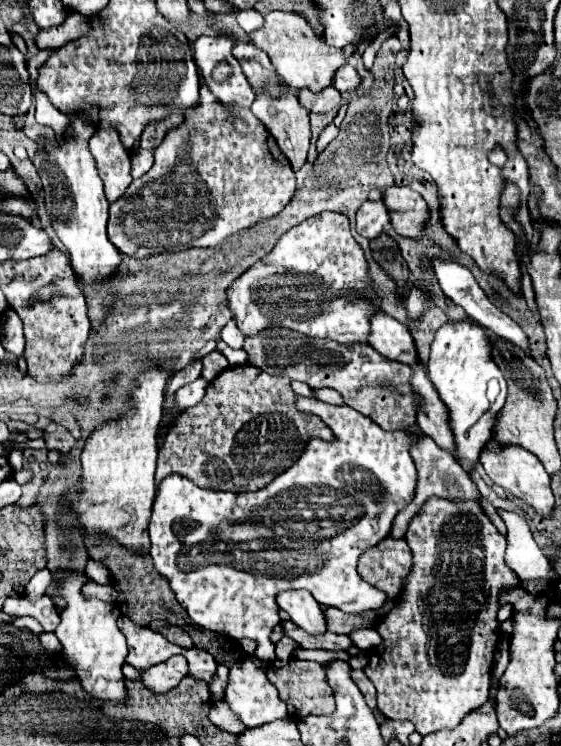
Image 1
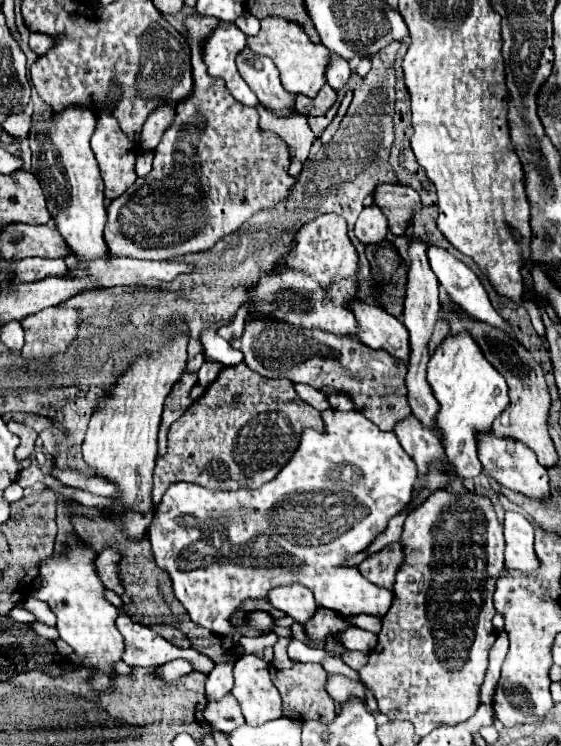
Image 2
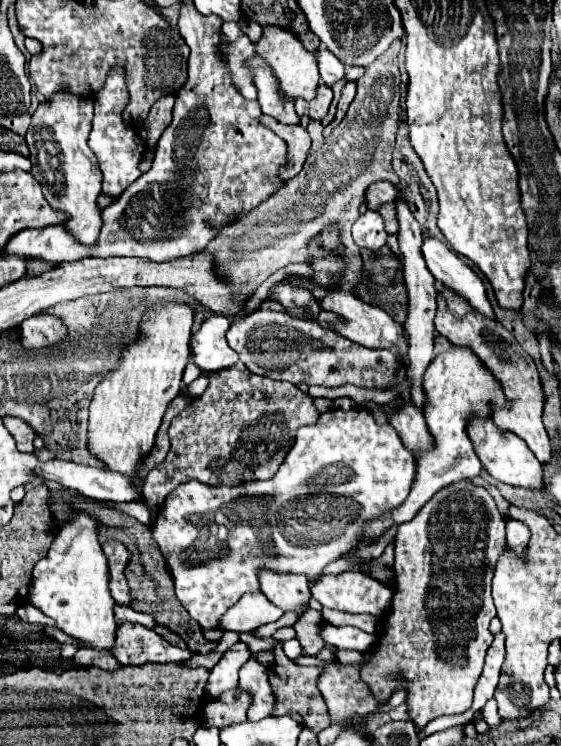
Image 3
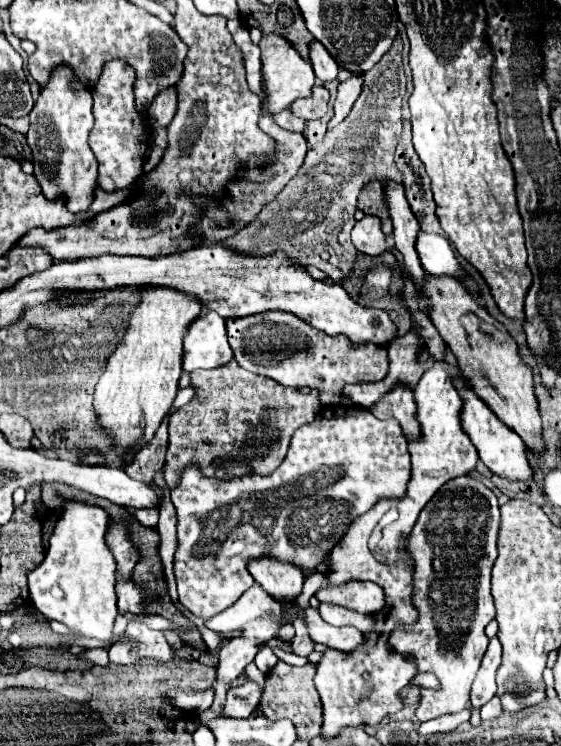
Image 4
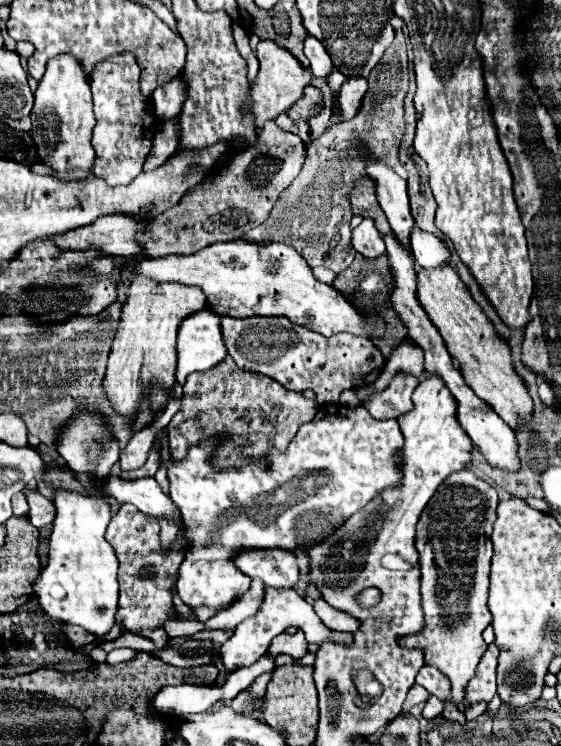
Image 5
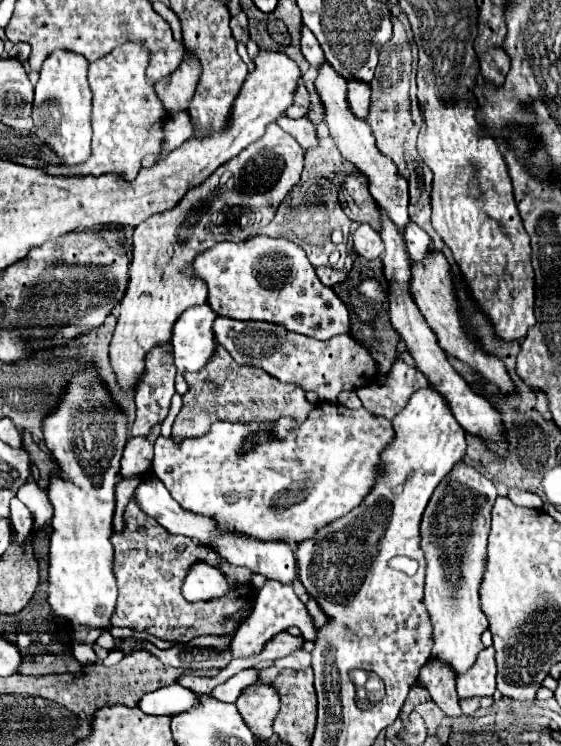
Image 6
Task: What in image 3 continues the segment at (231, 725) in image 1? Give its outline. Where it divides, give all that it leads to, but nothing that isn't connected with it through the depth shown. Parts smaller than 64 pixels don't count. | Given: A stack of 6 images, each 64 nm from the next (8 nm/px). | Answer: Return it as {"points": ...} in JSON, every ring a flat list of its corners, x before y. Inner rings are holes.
{"points":[[240,688,224,692,217,701,212,700,204,708,206,724,222,729,228,726,228,724,245,722,251,700,252,696,248,696,248,692,240,692]]}

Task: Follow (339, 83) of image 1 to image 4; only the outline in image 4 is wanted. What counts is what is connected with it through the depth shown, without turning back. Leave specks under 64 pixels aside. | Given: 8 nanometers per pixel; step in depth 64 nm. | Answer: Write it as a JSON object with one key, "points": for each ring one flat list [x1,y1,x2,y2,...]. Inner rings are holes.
{"points":[[316,40,310,44,310,64,312,64,312,68,316,72,316,78,320,82,336,80,336,74,340,70,336,60,332,60,332,56,328,54,328,50]]}

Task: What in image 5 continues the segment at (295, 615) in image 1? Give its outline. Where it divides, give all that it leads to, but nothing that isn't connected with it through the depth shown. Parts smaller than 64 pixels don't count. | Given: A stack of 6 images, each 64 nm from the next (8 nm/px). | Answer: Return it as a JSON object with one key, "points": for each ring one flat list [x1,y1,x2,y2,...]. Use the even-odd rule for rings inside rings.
{"points":[[250,548,236,556,236,568,250,578,260,578,272,588,292,588,298,582,298,564,292,552]]}

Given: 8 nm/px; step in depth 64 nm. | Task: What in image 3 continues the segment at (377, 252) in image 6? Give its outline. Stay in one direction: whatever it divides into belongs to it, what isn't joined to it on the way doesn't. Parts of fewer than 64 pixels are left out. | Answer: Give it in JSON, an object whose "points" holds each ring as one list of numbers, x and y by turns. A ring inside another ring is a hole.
{"points":[[370,210,366,214,362,214,352,226,352,238,360,248,366,248,370,252,380,250,388,240,388,234,384,232,382,216,378,212,370,212]]}

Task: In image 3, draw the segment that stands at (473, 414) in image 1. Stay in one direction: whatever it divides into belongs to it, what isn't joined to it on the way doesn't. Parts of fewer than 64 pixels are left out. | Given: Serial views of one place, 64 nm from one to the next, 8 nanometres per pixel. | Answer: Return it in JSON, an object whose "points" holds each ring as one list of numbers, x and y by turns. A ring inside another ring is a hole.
{"points":[[450,346,446,354,438,354,430,366,426,368,422,376,422,388,426,394,424,400,424,418,426,426,434,438,434,448,424,452,414,452,416,458,416,478,412,484,412,490,408,494,408,500,400,504,400,508,394,508,392,514,386,520,376,520,368,524,368,536,360,540,360,546,366,546,374,540,380,540,384,532,390,528,390,524,404,524,406,520,412,520,418,510,430,500,432,494,436,494,440,488,458,482,458,480,472,480,480,474,480,460,474,452,474,446,466,434,468,420,472,414,476,416,490,416,494,406,504,404,504,394,500,390,500,384,496,384,496,378,488,372,484,364,474,356,472,350,464,346]]}

